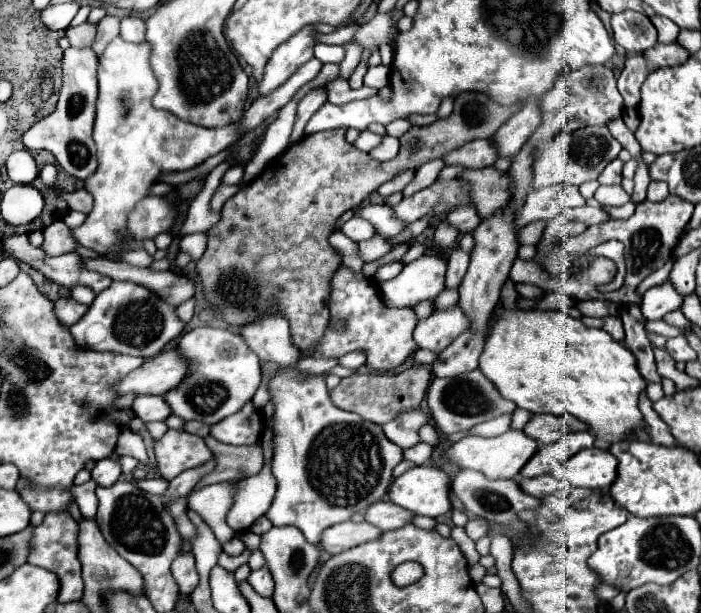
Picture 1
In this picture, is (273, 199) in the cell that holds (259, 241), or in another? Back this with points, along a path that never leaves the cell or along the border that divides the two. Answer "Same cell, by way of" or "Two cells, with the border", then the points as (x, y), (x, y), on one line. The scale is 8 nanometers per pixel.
Same cell, by way of (259, 220)

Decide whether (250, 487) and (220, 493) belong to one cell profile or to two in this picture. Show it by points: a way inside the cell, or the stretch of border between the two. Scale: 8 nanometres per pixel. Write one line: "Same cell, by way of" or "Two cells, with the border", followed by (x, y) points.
Two cells, with the border (235, 530), (227, 524), (226, 517), (232, 508), (240, 479)

